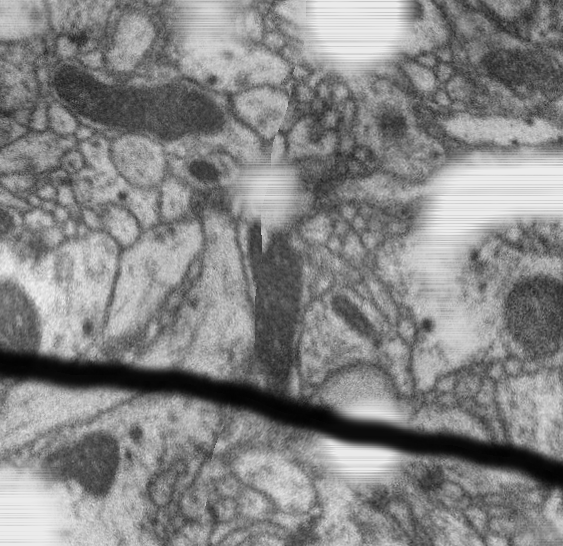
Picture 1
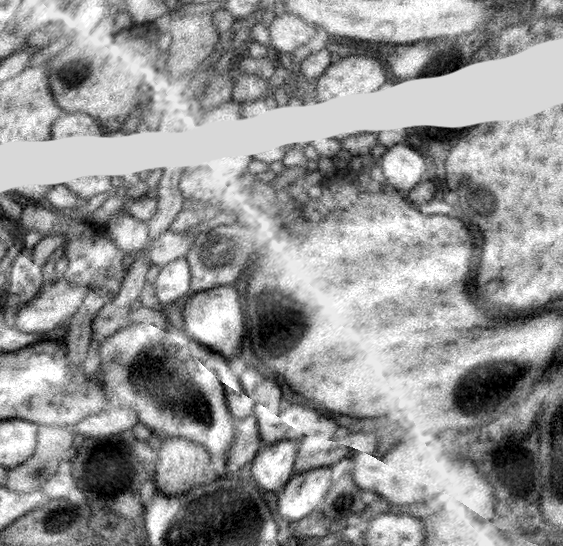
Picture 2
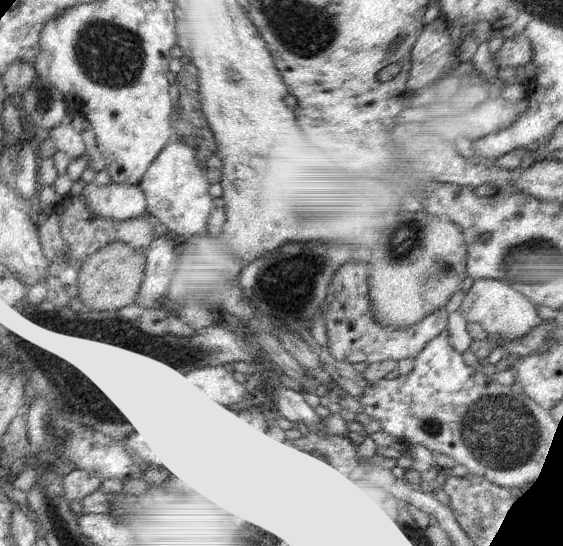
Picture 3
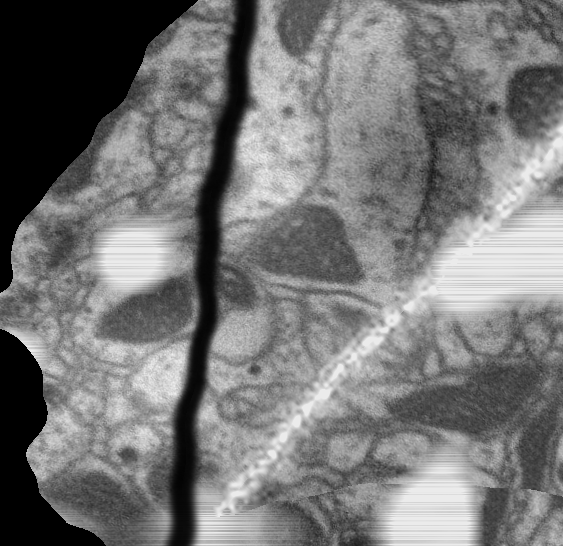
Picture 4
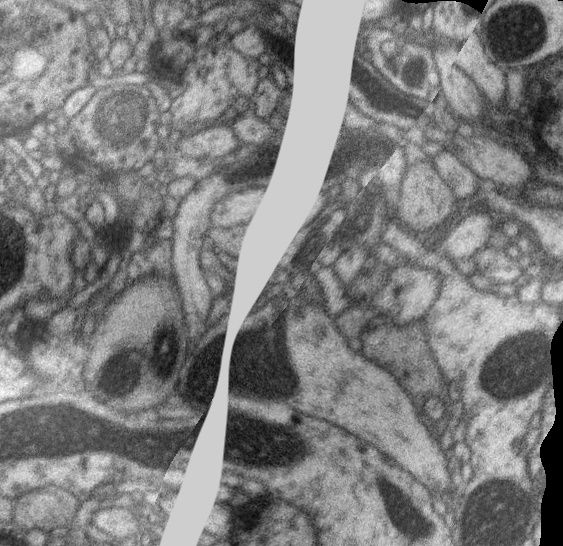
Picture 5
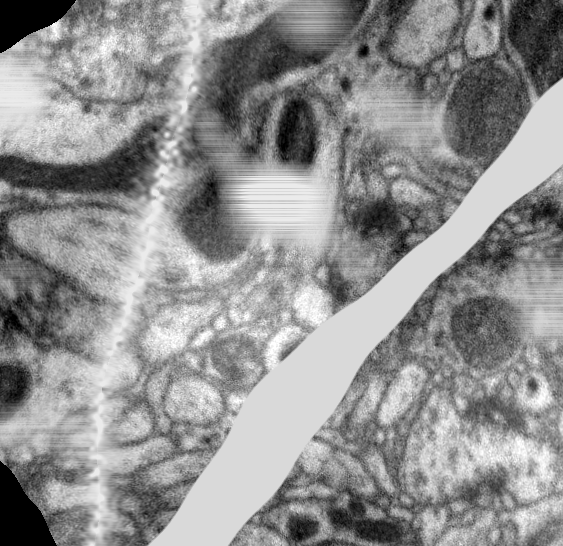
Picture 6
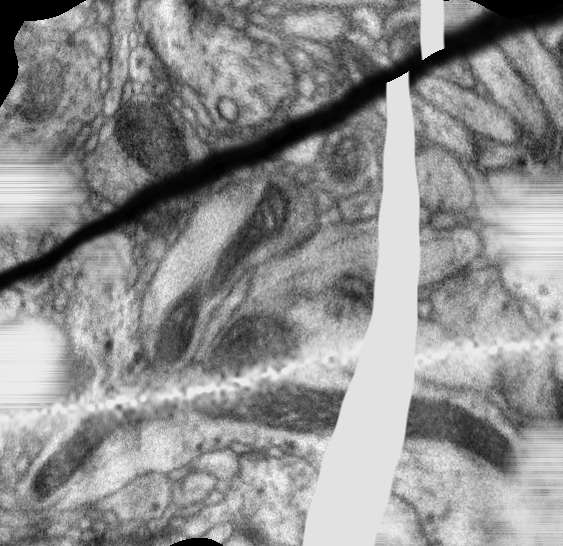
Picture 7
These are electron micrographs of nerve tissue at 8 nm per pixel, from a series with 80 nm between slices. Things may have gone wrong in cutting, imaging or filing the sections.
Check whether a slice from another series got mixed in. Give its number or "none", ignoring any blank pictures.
2

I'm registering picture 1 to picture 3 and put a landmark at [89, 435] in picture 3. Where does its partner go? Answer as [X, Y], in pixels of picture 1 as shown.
[215, 78]

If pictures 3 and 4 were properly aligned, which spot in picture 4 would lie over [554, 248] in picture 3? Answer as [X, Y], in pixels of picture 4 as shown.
[135, 302]

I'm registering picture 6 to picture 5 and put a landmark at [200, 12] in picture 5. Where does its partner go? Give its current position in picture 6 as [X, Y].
[501, 499]

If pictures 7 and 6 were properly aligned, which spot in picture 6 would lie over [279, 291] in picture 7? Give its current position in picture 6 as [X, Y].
[237, 259]

